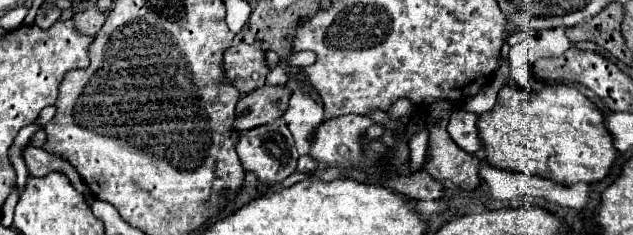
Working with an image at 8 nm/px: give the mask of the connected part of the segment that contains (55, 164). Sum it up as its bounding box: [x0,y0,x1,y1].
[24,146,88,194]

